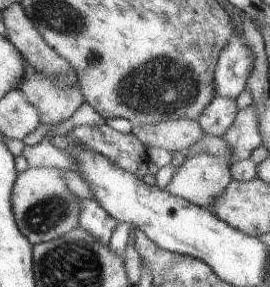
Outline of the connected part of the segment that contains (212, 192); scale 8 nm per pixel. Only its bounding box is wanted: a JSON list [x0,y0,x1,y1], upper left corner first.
[164,153,232,209]

